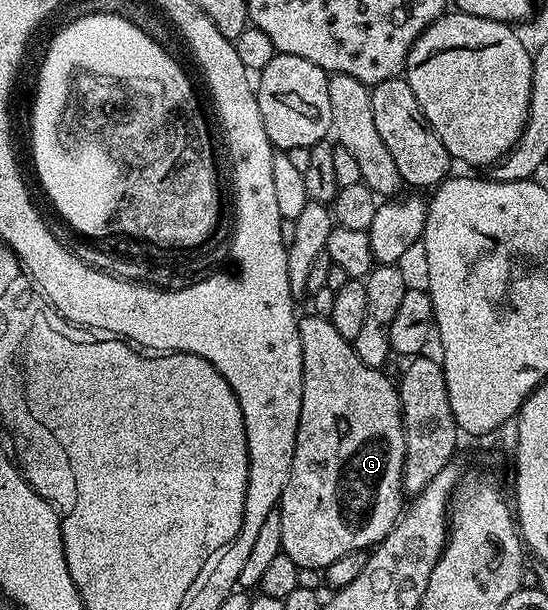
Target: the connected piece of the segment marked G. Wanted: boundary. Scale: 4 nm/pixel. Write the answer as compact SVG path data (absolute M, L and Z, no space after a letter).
M303 316L299 320L298 330L300 331L300 347L302 348L302 395L304 403L300 407L296 447L292 455L292 471L288 475L288 483L280 502L282 510L280 535L282 536L282 552L288 555L288 559L292 559L292 563L298 565L299 570L318 569L318 571L324 571L328 567L328 563L336 563L336 559L341 559L344 555L373 550L393 531L404 512L402 472L404 471L406 448L404 447L404 427L402 426L402 404L398 398L395 382L393 380L390 382L382 369L373 369L364 363L360 363L360 355L356 355L353 344L346 341L344 335L340 335L340 331L336 331L336 327L328 317Z

